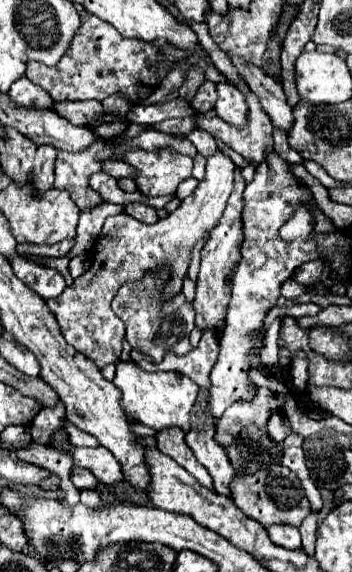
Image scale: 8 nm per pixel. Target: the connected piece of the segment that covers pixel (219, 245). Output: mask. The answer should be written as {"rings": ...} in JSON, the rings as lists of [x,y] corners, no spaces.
{"rings":[[[236,168],[236,182],[232,196],[228,200],[228,206],[216,224],[216,228],[210,232],[208,242],[202,248],[202,262],[196,278],[196,296],[194,296],[194,308],[196,308],[196,328],[206,330],[220,330],[224,326],[224,312],[228,306],[230,296],[230,284],[228,274],[234,268],[236,260],[240,260],[240,236],[242,236],[242,224],[240,224],[240,208],[242,208],[242,192],[246,188],[246,182],[240,176],[240,168]]]}

